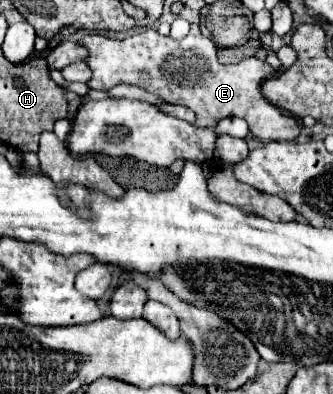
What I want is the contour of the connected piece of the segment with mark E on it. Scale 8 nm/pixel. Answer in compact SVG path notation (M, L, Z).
M198 25L190 27L190 33L182 41L158 35L158 31L146 29L126 39L110 39L106 35L88 35L82 39L88 47L90 57L86 59L92 69L90 89L110 89L116 83L140 85L138 73L148 71L152 83L148 91L158 93L168 103L184 105L196 113L198 127L214 127L224 117L246 119L250 133L260 141L292 141L300 133L296 117L282 113L278 107L268 103L260 91L262 83L276 73L266 61L258 57L242 59L236 65L220 65L216 59L216 45L200 33Z

